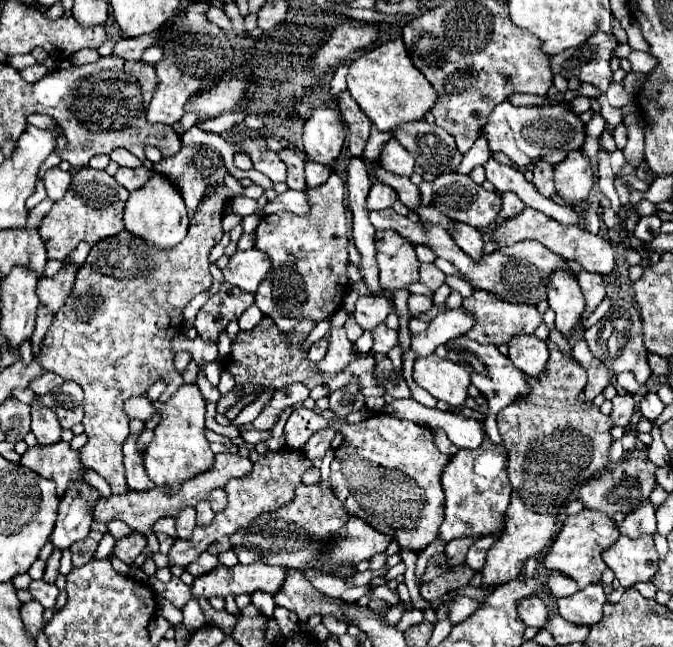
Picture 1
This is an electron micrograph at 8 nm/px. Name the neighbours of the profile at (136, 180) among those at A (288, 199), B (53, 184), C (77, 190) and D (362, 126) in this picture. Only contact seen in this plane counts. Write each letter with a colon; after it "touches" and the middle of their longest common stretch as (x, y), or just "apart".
A: apart
B: apart
C: touches (121, 185)
D: apart

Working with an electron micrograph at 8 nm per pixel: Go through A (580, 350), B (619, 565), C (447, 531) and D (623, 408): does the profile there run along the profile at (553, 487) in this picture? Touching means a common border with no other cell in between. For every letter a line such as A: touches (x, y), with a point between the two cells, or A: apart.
A: touches (584, 371)
B: apart
C: touches (509, 482)
D: touches (609, 419)

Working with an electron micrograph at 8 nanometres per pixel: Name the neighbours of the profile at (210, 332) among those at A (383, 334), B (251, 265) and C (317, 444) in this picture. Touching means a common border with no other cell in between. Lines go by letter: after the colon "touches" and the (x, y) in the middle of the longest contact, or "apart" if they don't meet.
A: apart
B: touches (239, 287)
C: apart

